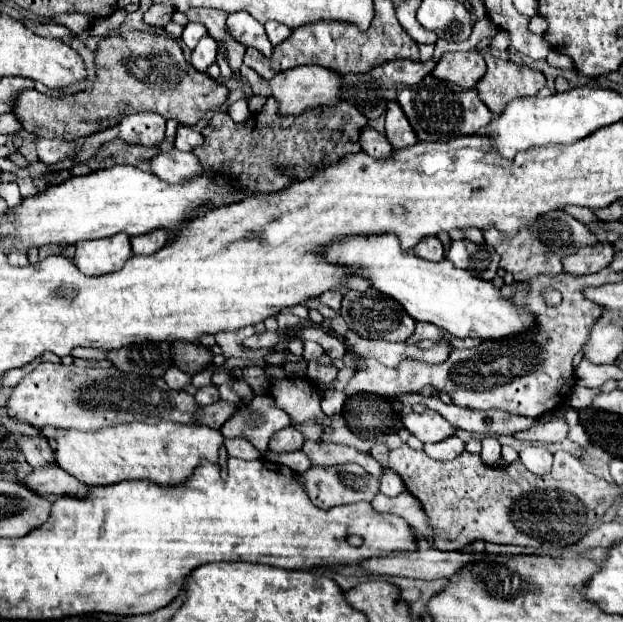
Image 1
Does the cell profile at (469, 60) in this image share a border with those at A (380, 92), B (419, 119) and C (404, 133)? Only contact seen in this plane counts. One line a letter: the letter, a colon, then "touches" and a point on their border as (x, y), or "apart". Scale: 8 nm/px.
A: touches (450, 51)
B: touches (451, 82)
C: apart

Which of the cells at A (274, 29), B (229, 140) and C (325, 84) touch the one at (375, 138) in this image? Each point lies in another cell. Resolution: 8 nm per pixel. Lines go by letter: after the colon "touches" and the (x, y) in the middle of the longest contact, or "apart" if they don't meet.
A: apart
B: touches (359, 136)
C: apart

